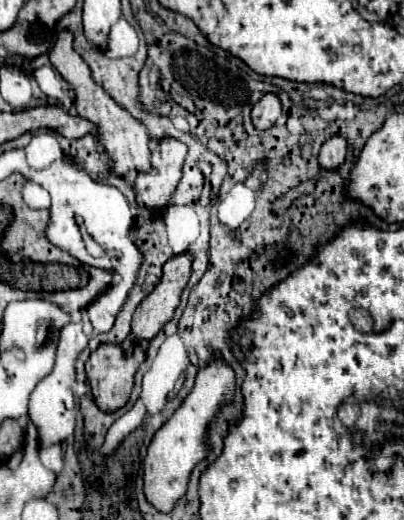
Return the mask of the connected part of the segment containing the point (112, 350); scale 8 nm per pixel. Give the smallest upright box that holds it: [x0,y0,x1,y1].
[85,344,145,412]

